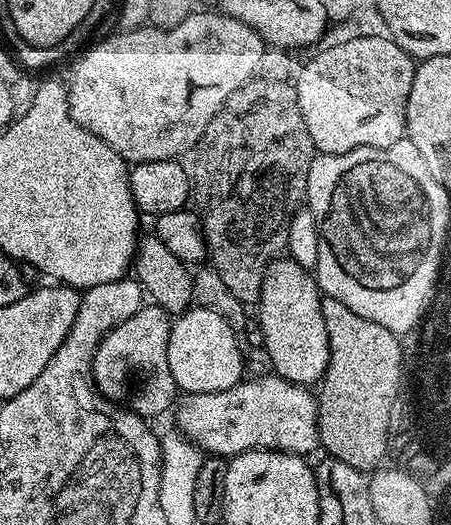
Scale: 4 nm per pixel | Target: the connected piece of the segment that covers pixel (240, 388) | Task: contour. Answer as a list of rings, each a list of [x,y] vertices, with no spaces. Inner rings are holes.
[[[278,376],[270,377],[248,377],[221,392],[184,393],[174,411],[179,421],[178,433],[208,455],[234,456],[246,450],[284,450],[286,454],[310,455],[310,450],[319,446],[316,395],[308,387]]]

